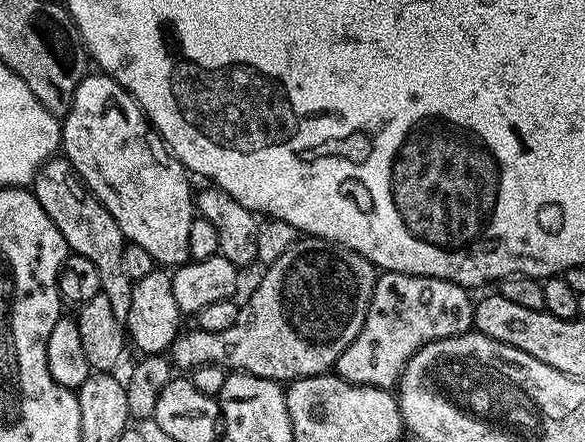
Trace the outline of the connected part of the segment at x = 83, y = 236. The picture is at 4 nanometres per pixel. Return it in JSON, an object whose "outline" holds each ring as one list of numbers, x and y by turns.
{"outline":[[51,157,36,173,32,184,36,201,52,217,52,225,60,229,67,248,80,257,88,257,100,273,101,294,108,297,112,310,116,312,116,321,125,324,128,308,132,305,133,282,124,273,124,249,128,242,120,225,104,209,102,202,90,192,86,182,76,173,76,169,64,157]]}

